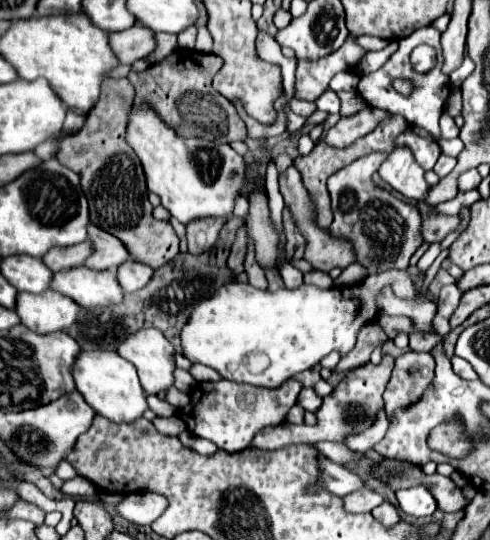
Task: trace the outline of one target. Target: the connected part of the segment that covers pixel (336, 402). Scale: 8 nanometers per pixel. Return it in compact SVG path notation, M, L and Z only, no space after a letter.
M385 355L383 363L379 365L363 365L357 367L355 371L347 373L347 377L333 389L331 395L323 397L323 405L319 407L319 411L315 413L317 423L315 425L291 425L291 423L281 423L269 429L261 429L261 433L257 433L251 441L251 447L255 449L277 449L277 447L285 447L289 443L319 443L319 441L333 441L333 443L343 443L349 435L357 435L365 429L369 429L375 419L377 413L383 409L383 391L389 383L391 377L391 369L393 369L393 357Z

